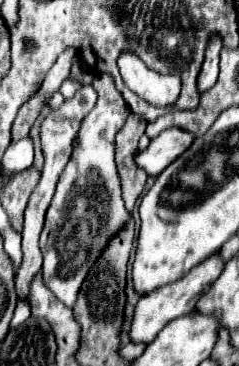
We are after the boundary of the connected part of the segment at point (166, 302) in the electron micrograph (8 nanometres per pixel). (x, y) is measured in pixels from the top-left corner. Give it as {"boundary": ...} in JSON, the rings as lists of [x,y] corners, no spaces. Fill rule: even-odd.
{"boundary":[[[213,255],[209,257],[207,261],[199,263],[195,269],[191,269],[185,277],[181,277],[179,281],[175,283],[169,283],[169,285],[163,285],[147,295],[143,295],[139,299],[139,303],[135,305],[135,313],[133,313],[133,321],[131,321],[131,329],[129,329],[129,339],[133,343],[151,343],[157,333],[171,321],[171,319],[177,319],[181,315],[187,315],[191,311],[195,311],[195,303],[197,299],[211,287],[211,281],[215,281],[221,271],[223,271],[223,261],[219,259],[219,255]]]}

